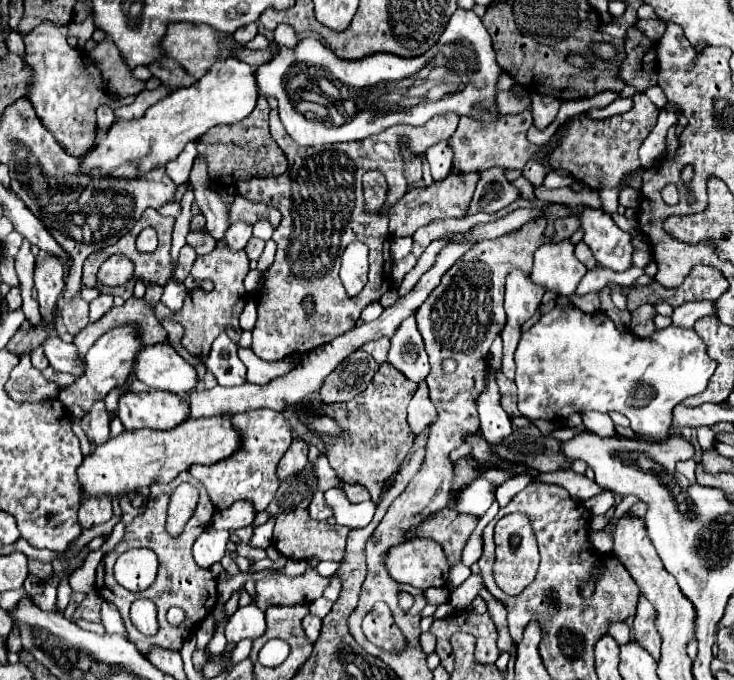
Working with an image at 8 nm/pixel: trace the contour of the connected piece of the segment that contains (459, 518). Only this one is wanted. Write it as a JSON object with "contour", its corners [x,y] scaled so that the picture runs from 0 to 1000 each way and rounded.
{"contour":[[[608,746],[602,751],[583,757],[575,769],[569,769],[561,781],[556,781],[553,793],[564,793],[564,790],[591,793],[594,799],[602,801],[610,828],[621,831],[627,828],[635,796],[640,793],[649,772],[651,772],[651,760],[610,751]]]}

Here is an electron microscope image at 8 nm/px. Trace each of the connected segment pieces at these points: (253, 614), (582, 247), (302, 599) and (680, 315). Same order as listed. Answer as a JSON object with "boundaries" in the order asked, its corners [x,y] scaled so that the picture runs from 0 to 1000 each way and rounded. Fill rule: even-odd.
{"boundaries":[[[[346,890],[327,893],[311,913],[308,921],[308,940],[311,944],[323,947],[330,940],[349,940],[360,931],[362,916],[360,916],[360,901]]],[[[787,357],[785,366],[782,366],[782,375],[785,375],[787,384],[793,384],[801,396],[809,396],[809,393],[812,393],[812,381],[809,381],[807,369],[798,363],[798,357]]],[[[422,834],[411,849],[381,849],[381,851],[357,851],[349,857],[349,872],[351,872],[351,881],[349,881],[349,890],[362,899],[365,893],[371,890],[403,890],[403,887],[425,887],[431,884],[439,869],[447,863],[444,851],[450,854],[450,849],[436,849],[428,834]]],[[[943,443],[932,446],[918,454],[916,460],[916,478],[921,481],[946,481],[946,475],[962,463],[973,463],[973,446],[970,443]]]]}

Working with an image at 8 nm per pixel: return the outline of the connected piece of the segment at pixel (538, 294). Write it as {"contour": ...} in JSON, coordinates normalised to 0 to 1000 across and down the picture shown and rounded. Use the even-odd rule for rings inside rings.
{"contour":[[[698,399],[689,407],[689,440],[687,454],[692,463],[692,475],[684,487],[687,499],[687,522],[684,522],[684,546],[692,557],[700,557],[700,516],[708,499],[708,478],[722,469],[736,449],[741,428],[738,422],[728,422],[719,404],[711,399]]]}

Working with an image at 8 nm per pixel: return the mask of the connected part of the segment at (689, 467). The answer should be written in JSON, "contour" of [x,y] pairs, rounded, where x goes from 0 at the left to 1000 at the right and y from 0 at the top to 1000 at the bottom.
{"contour":[[[937,675],[937,678],[929,678],[929,681],[924,681],[924,687],[921,687],[921,693],[924,696],[929,696],[940,710],[948,710],[948,701],[946,701],[946,693],[948,693],[948,678],[946,675]]]}

